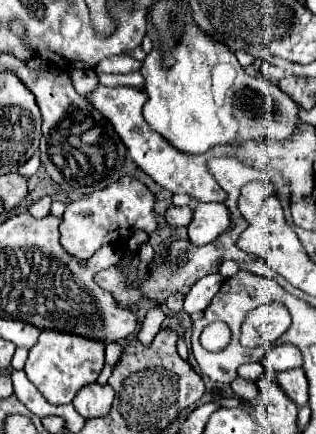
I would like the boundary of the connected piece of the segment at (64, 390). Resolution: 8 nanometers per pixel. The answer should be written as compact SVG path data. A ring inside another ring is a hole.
M46 328L34 348L30 348L24 372L50 404L70 404L76 394L74 386L82 388L84 384L96 382L96 378L100 376L104 364L104 348L106 344L102 344L100 340L86 340L70 332L50 332Z

